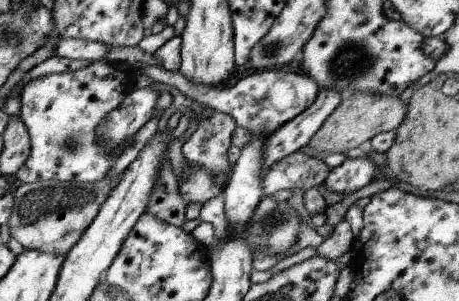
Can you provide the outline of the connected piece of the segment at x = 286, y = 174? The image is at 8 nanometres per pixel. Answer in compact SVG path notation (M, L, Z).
M298 150L280 163L274 163L262 180L263 195L275 195L286 189L311 189L322 185L332 171L322 159Z

